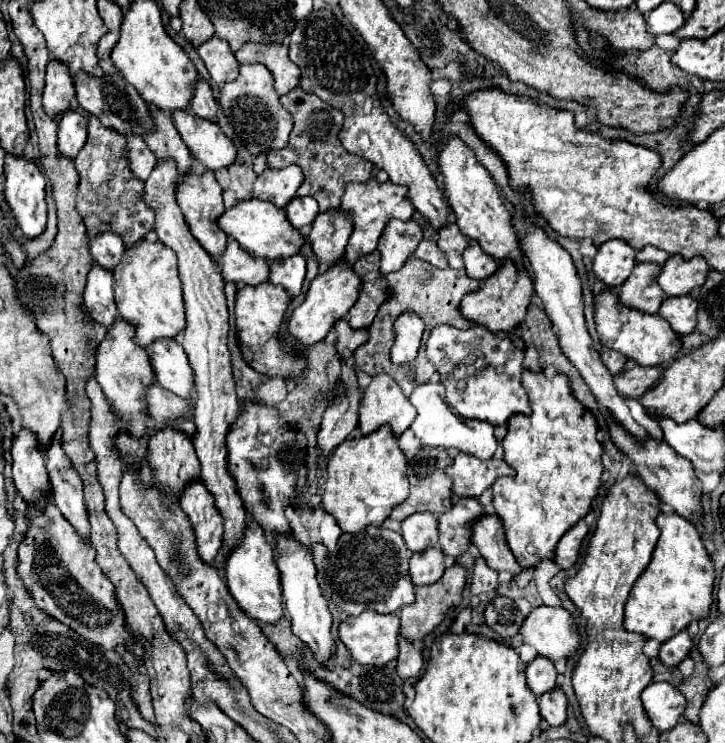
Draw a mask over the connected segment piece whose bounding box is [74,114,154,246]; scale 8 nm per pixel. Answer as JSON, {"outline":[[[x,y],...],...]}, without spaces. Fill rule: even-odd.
{"outline":[[[88,114],[88,140],[74,160],[80,174],[76,210],[82,214],[90,236],[94,236],[98,228],[108,228],[110,224],[114,232],[122,232],[126,246],[130,246],[142,240],[148,230],[152,230],[154,212],[150,212],[150,208],[142,200],[144,184],[130,176],[130,170],[126,168],[126,164],[122,164],[122,156],[118,156],[118,152],[122,152],[122,136],[102,126],[96,116]]]}

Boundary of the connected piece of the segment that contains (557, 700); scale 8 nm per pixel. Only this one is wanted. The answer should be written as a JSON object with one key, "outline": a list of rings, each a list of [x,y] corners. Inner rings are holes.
{"outline":[[[554,688],[552,692],[546,692],[538,696],[540,704],[540,716],[550,724],[550,726],[560,726],[566,720],[566,696],[562,688]]]}

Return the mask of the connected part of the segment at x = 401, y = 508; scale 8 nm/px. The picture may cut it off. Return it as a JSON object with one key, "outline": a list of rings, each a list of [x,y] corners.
{"outline":[[[432,448],[430,458],[430,472],[426,470],[428,458],[424,460],[424,454],[410,460],[410,466],[420,466],[420,478],[414,478],[410,482],[410,496],[390,512],[390,520],[402,522],[416,512],[430,512],[440,516],[452,508],[450,478],[444,476],[444,468],[452,462],[452,458],[444,448]]]}

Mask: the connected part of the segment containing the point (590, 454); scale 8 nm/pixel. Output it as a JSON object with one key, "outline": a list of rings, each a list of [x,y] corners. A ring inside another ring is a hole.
{"outline":[[[524,370],[522,372],[522,384],[530,396],[530,408],[532,414],[514,414],[508,420],[508,432],[502,440],[504,446],[504,460],[516,470],[516,476],[502,476],[492,484],[494,494],[494,508],[500,516],[506,540],[516,556],[516,560],[522,564],[522,568],[534,566],[542,558],[552,558],[554,548],[558,540],[564,536],[566,530],[570,530],[580,518],[584,518],[592,506],[592,500],[598,494],[600,478],[602,478],[602,460],[600,452],[602,446],[596,440],[598,424],[594,414],[584,408],[570,390],[570,380],[564,374],[556,374],[552,380],[548,380],[542,372]]]}

